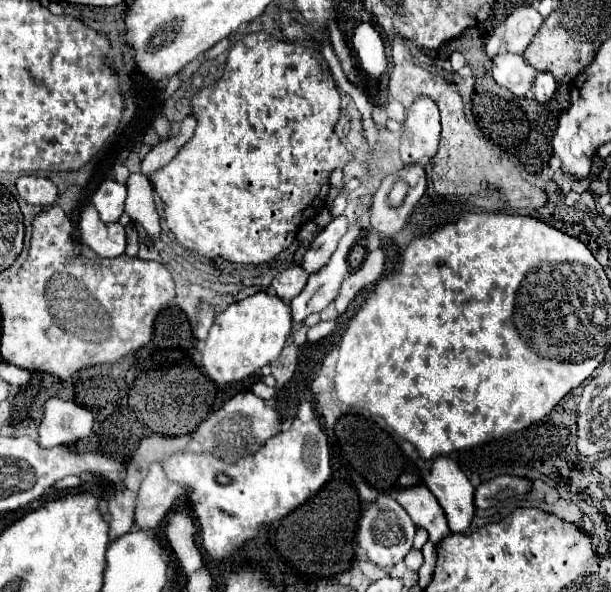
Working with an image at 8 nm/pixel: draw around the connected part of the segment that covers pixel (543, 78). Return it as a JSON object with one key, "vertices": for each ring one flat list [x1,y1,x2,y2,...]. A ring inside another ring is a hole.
{"vertices":[[538,73,534,89,532,89,534,99,540,101,540,103,546,103,546,101,552,99,554,91,556,91,556,81,554,81,552,73]]}

